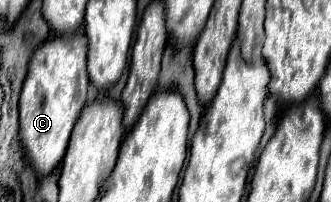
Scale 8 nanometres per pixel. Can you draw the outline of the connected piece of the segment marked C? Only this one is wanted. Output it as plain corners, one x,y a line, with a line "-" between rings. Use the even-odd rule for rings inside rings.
82,29
68,37
52,37
42,43
30,57
28,75
20,93
20,145
34,171
44,177
62,161
70,131
86,103
86,35

